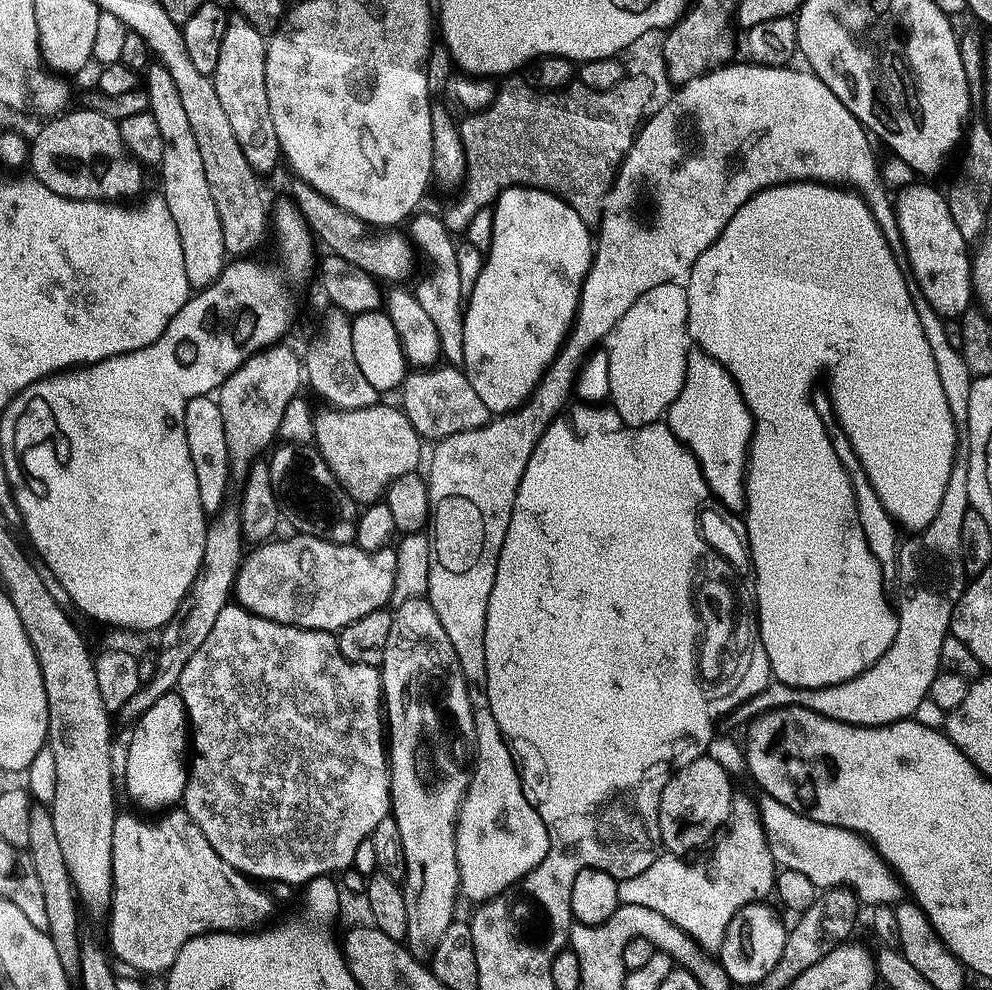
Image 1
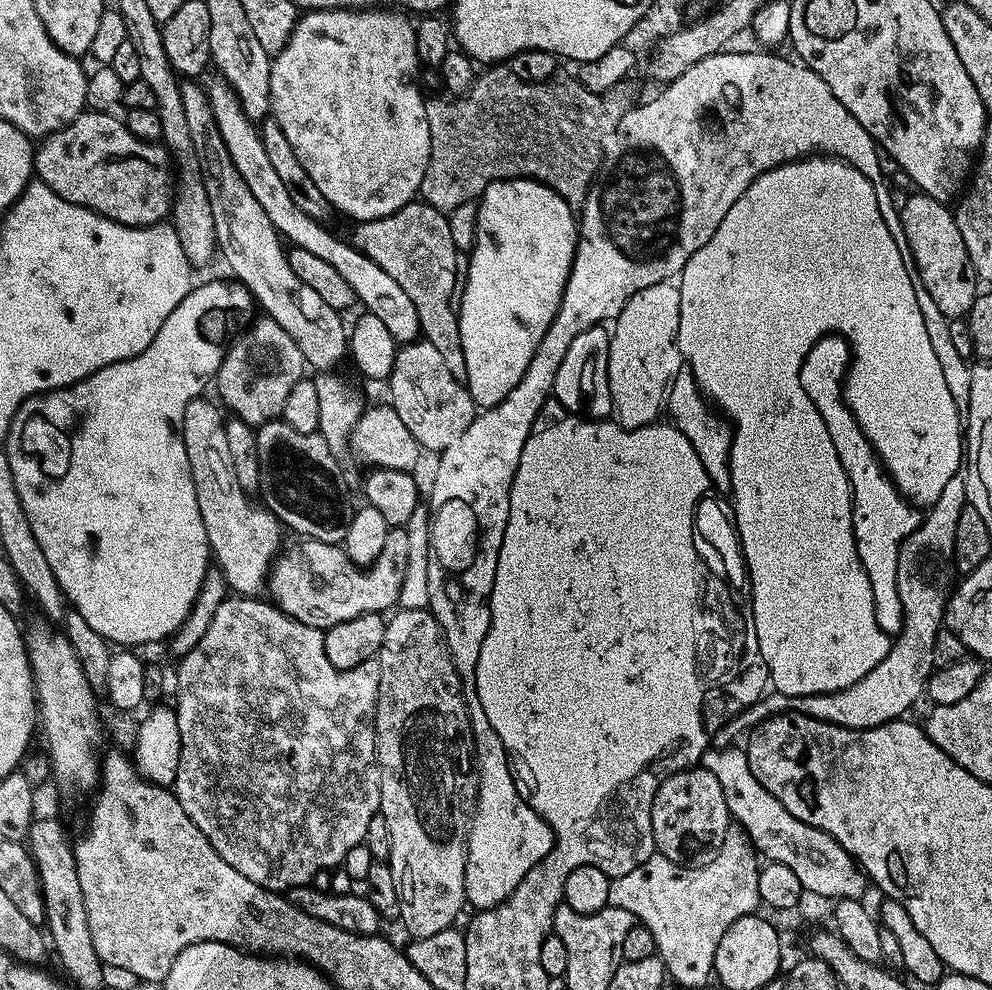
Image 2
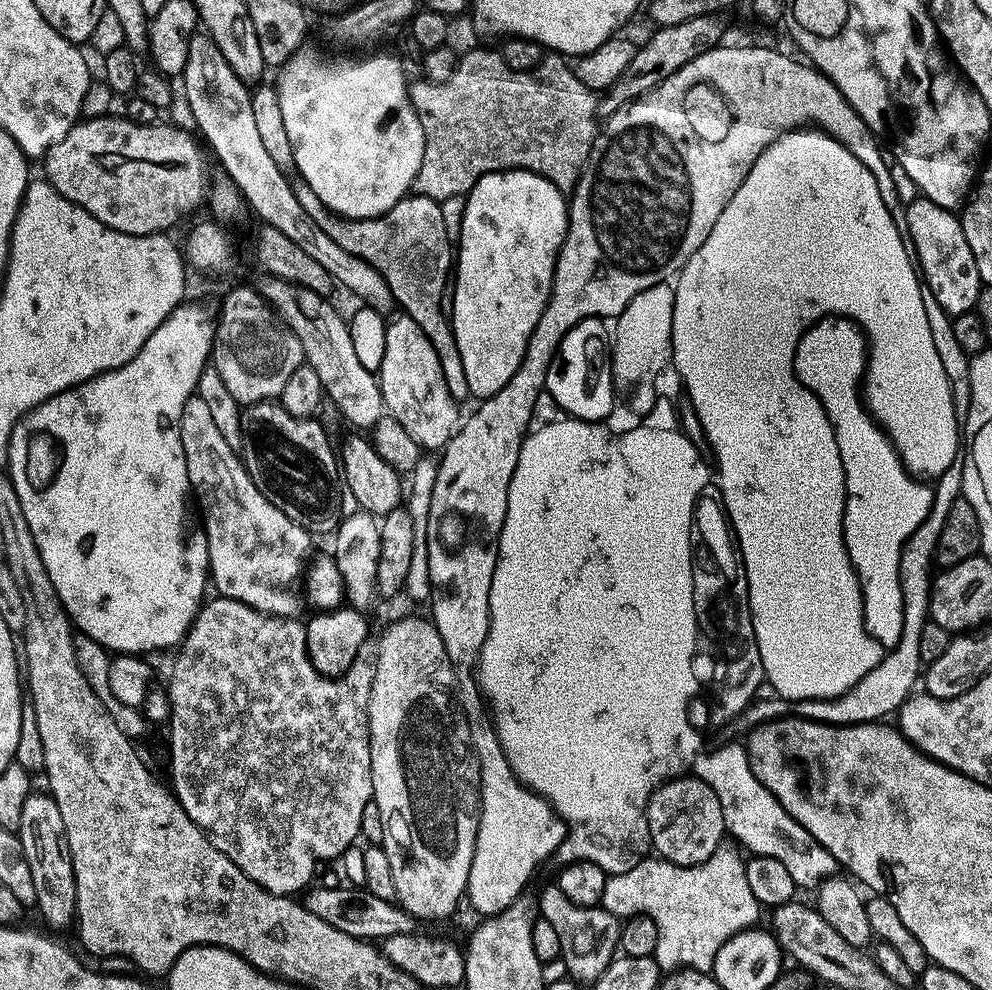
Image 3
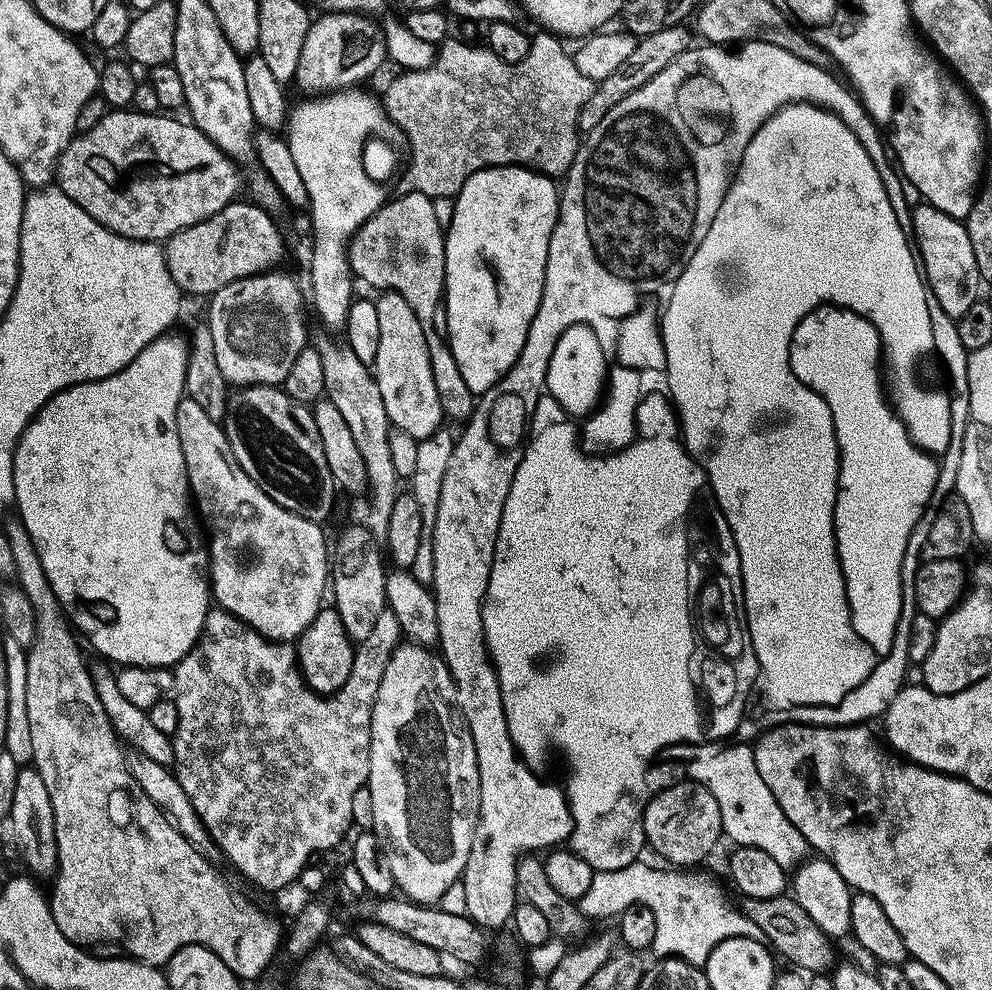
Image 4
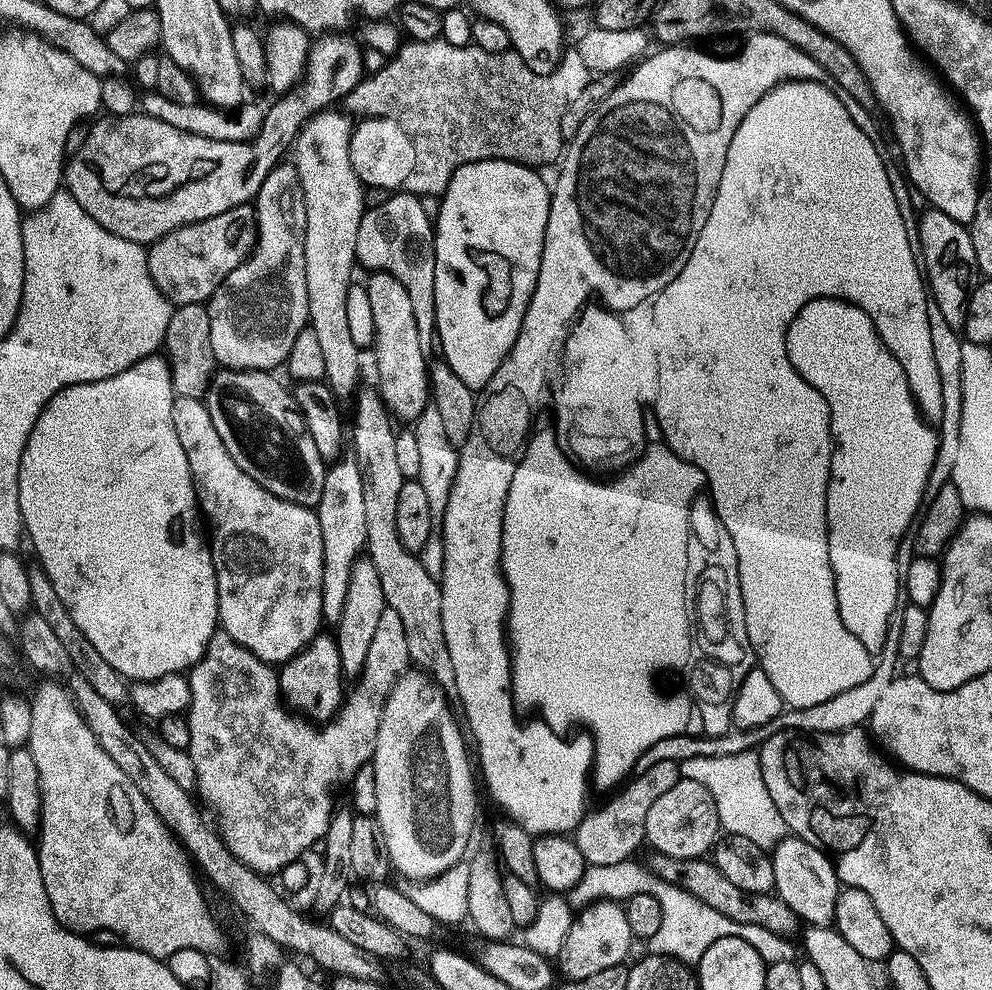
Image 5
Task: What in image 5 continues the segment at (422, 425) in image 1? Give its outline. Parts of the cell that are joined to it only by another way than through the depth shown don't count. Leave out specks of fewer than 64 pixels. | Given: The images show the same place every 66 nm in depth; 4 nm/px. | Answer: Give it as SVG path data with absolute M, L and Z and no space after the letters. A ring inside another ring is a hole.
M385 272L373 273L368 279L366 287L370 294L370 306L373 307L376 330L374 353L378 360L381 399L393 417L412 424L430 405L430 366L426 362L426 345L421 341L406 286Z

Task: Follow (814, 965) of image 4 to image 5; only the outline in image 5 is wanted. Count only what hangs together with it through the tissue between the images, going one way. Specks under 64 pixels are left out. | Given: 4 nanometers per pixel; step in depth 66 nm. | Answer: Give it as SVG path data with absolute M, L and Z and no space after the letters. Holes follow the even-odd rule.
M655 851L650 856L646 862L649 872L670 886L686 890L686 894L694 894L698 902L710 906L710 910L718 910L718 914L730 918L730 922L738 922L742 926L762 926L762 930L770 930L772 936L785 938L792 938L796 931L796 935L801 931L802 921L794 914L794 910L790 910L790 906L786 906L786 902L772 894L746 893L744 890L738 890L711 859L679 861L678 858L670 858Z

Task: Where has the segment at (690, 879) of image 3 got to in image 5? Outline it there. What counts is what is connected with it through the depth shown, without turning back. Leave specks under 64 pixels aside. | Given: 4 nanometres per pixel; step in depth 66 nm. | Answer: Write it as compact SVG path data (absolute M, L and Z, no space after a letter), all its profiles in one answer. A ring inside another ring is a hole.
M627 860L618 866L589 866L582 882L570 893L566 899L573 909L583 910L589 908L591 904L601 902L626 902L638 894L650 894L658 898L662 906L662 930L654 934L650 942L650 952L653 956L666 956L673 960L689 966L699 965L700 960L714 946L714 942L722 942L722 938L737 936L742 938L742 942L750 942L758 954L762 954L765 964L777 964L792 960L792 948L787 939L783 936L772 936L770 930L762 930L762 926L742 926L738 922L730 922L718 910L710 910L694 894L686 894L678 886L670 886L662 882L657 876L649 872L645 867L636 865L636 862Z

